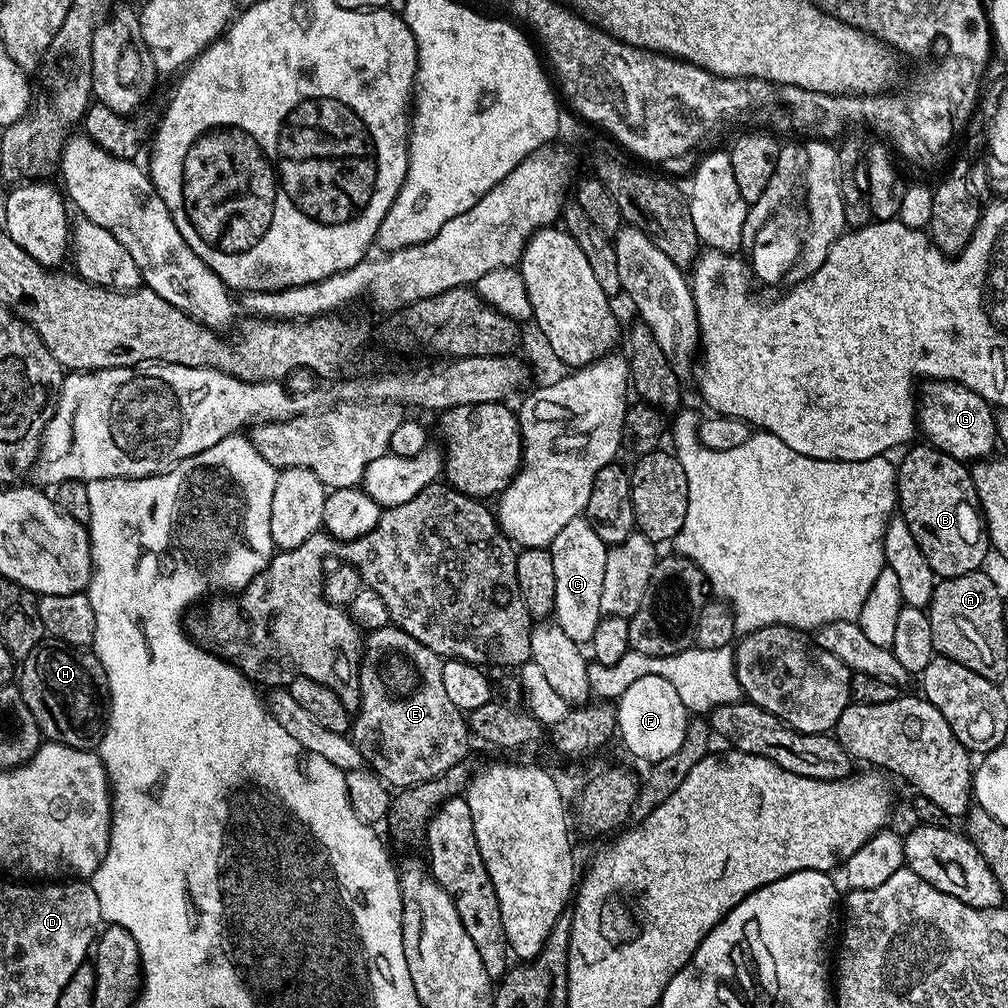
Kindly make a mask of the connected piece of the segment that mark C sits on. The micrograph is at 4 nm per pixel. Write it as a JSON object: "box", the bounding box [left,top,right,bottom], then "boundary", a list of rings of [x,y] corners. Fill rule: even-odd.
{"box":[550,518,609,645],"boundary":[[[577,518],[566,522],[550,546],[554,558],[554,623],[560,627],[566,638],[575,644],[587,645],[592,639],[598,622],[602,619],[600,599],[602,598],[602,573],[606,571],[606,554],[609,545],[593,543],[592,528],[587,519]]]}

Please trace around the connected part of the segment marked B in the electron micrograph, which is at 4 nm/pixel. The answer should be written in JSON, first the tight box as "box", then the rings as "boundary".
{"box":[896,447,990,577],"boundary":[[[916,447],[905,451],[909,452],[904,461],[899,461],[896,470],[899,515],[903,516],[906,526],[910,526],[918,550],[922,550],[937,577],[981,571],[985,567],[984,559],[990,553],[990,541],[969,465],[950,458],[950,454],[937,448]]]}

